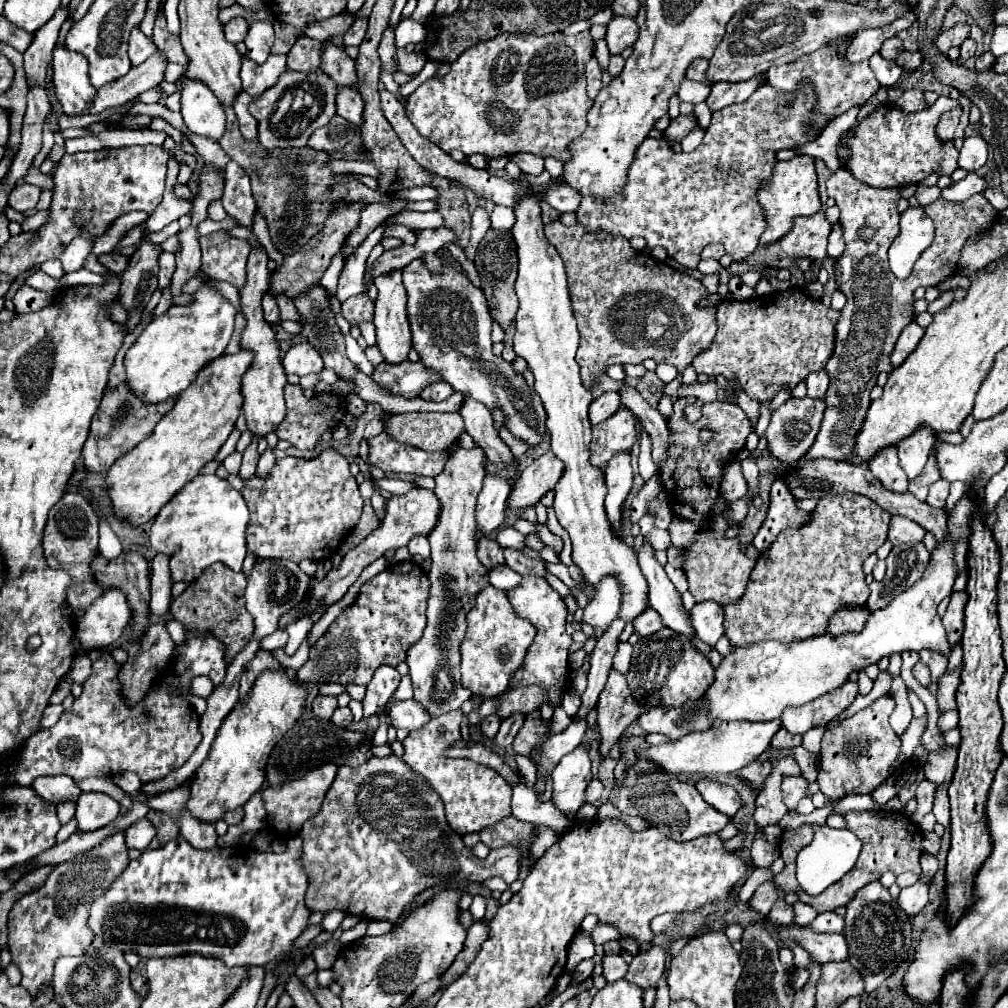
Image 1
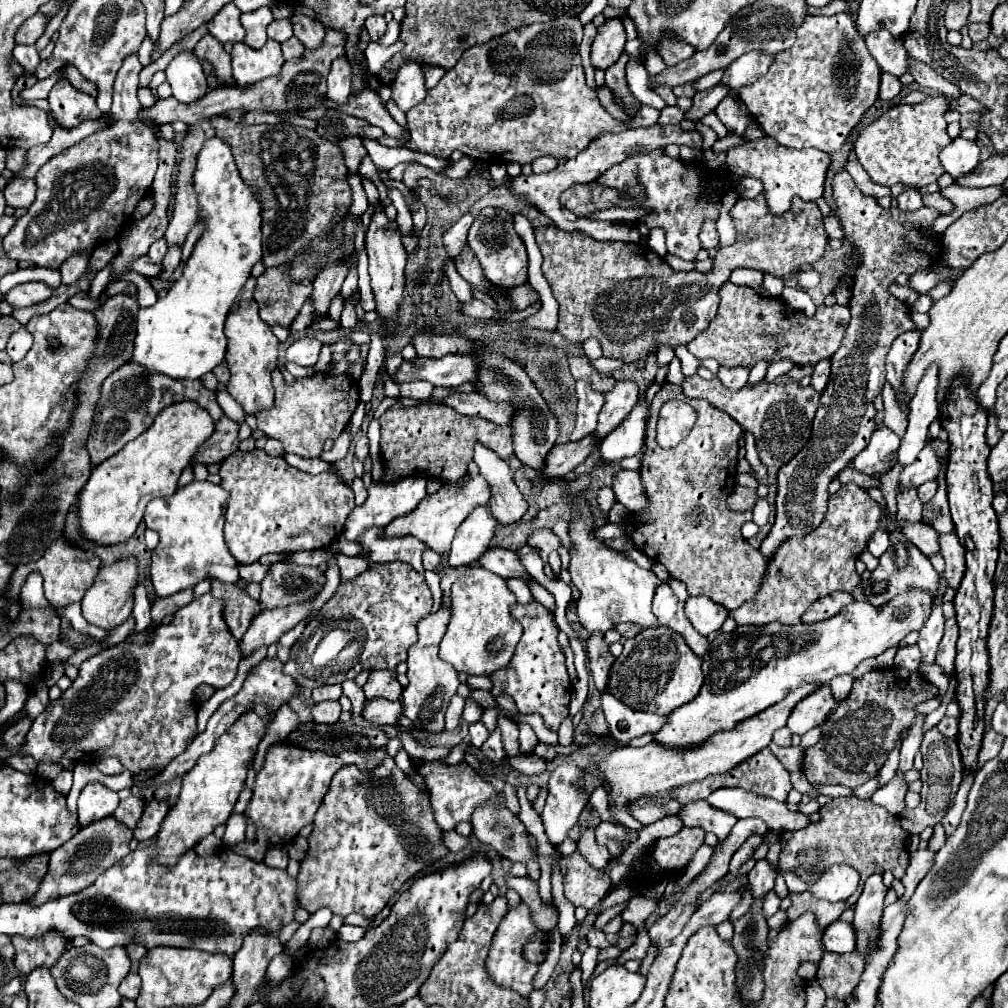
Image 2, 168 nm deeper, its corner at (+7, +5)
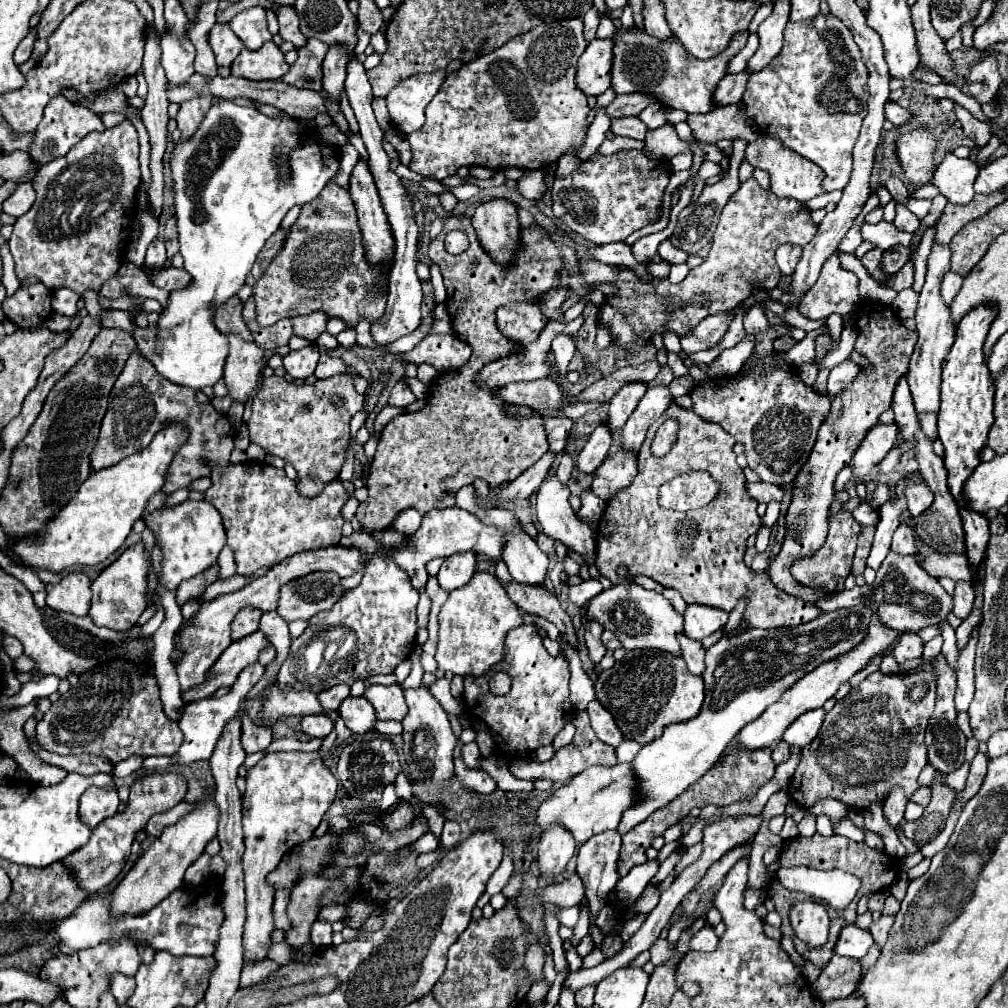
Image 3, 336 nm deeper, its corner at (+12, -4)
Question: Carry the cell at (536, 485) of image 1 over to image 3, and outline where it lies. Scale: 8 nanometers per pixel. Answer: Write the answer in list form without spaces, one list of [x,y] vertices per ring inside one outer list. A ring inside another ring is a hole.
[[[601,424],[601,426],[597,426],[593,430],[593,434],[587,440],[587,444],[579,452],[575,468],[579,472],[585,472],[585,474],[595,472],[603,464],[603,460],[605,460],[605,456],[609,452],[609,446],[611,446],[611,432],[607,430],[607,426]]]

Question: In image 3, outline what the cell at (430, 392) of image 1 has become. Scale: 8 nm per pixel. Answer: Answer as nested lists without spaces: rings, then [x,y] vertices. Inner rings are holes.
[[[399,380],[395,386],[393,386],[393,390],[391,390],[391,396],[389,396],[389,404],[391,406],[409,406],[409,404],[413,404],[417,398],[415,398],[415,394],[411,392],[411,388],[403,382],[403,380]]]

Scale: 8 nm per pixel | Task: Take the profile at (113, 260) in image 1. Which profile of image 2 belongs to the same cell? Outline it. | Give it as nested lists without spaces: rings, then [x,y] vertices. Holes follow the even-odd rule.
[[[138,257],[134,263],[132,263],[132,271],[138,271],[138,273],[142,273],[144,277],[158,277],[162,271],[164,271],[164,267],[158,263],[152,263],[148,257]]]

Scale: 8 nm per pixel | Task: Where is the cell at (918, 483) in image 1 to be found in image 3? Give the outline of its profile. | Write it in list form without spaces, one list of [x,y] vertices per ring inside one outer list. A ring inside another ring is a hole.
[[[907,522],[899,524],[899,528],[893,534],[893,544],[891,550],[895,550],[897,554],[915,554],[915,534],[913,534],[913,526],[907,526]]]

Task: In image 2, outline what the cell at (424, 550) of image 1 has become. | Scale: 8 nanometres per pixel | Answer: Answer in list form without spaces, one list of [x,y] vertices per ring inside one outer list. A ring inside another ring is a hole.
[[[432,549],[424,551],[424,569],[428,569],[428,571],[440,569],[440,555],[436,555]]]

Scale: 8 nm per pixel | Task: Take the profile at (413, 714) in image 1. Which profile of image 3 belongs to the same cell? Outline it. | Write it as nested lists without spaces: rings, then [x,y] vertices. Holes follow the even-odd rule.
[[[345,698],[345,702],[341,702],[339,706],[341,716],[347,724],[347,728],[355,734],[367,734],[371,730],[375,730],[375,722],[377,722],[377,714],[371,706],[371,702],[367,698]]]

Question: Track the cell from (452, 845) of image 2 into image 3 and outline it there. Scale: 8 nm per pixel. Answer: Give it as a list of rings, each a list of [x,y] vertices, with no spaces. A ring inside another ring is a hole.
[[[437,848],[437,850],[433,850],[433,852],[427,852],[427,854],[421,854],[421,856],[417,858],[417,866],[419,866],[419,870],[425,870],[425,868],[431,868],[431,866],[435,866],[435,864],[439,862],[439,858],[441,858],[441,850]]]

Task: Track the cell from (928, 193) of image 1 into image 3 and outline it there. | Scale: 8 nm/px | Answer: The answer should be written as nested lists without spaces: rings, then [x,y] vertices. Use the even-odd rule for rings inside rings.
[[[997,190],[995,194],[989,196],[975,196],[969,204],[965,206],[955,206],[955,204],[947,204],[943,214],[939,216],[937,224],[935,224],[935,246],[949,246],[951,238],[971,220],[983,216],[989,208],[997,206],[999,202],[1005,200],[1003,190]]]

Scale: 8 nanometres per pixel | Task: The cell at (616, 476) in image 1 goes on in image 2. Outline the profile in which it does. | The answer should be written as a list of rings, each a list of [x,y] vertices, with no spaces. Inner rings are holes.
[[[640,399],[636,407],[630,411],[630,415],[618,425],[618,429],[602,439],[600,451],[604,461],[618,463],[624,457],[632,457],[640,453],[644,443],[648,409],[650,409],[650,403],[646,399]]]

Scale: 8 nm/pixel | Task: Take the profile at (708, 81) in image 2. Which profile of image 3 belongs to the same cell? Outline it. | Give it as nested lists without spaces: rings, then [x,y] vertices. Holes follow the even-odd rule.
[[[749,34],[749,42],[747,42],[747,46],[729,62],[729,70],[727,70],[727,74],[733,74],[733,72],[743,72],[743,68],[745,68],[745,64],[747,64],[747,58],[751,58],[751,54],[757,50],[757,46],[759,46],[759,38],[757,38],[757,34]]]

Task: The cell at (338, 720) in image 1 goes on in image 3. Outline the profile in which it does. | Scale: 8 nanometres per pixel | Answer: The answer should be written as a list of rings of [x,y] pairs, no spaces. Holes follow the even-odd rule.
[[[311,714],[301,718],[301,728],[307,736],[325,738],[333,730],[333,720],[327,714]]]

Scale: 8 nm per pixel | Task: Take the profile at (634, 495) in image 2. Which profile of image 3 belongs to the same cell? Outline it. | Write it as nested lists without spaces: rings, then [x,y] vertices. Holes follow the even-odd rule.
[[[619,450],[595,470],[591,490],[601,500],[607,502],[619,490],[625,490],[633,482],[635,474],[637,474],[637,458],[633,454]]]

